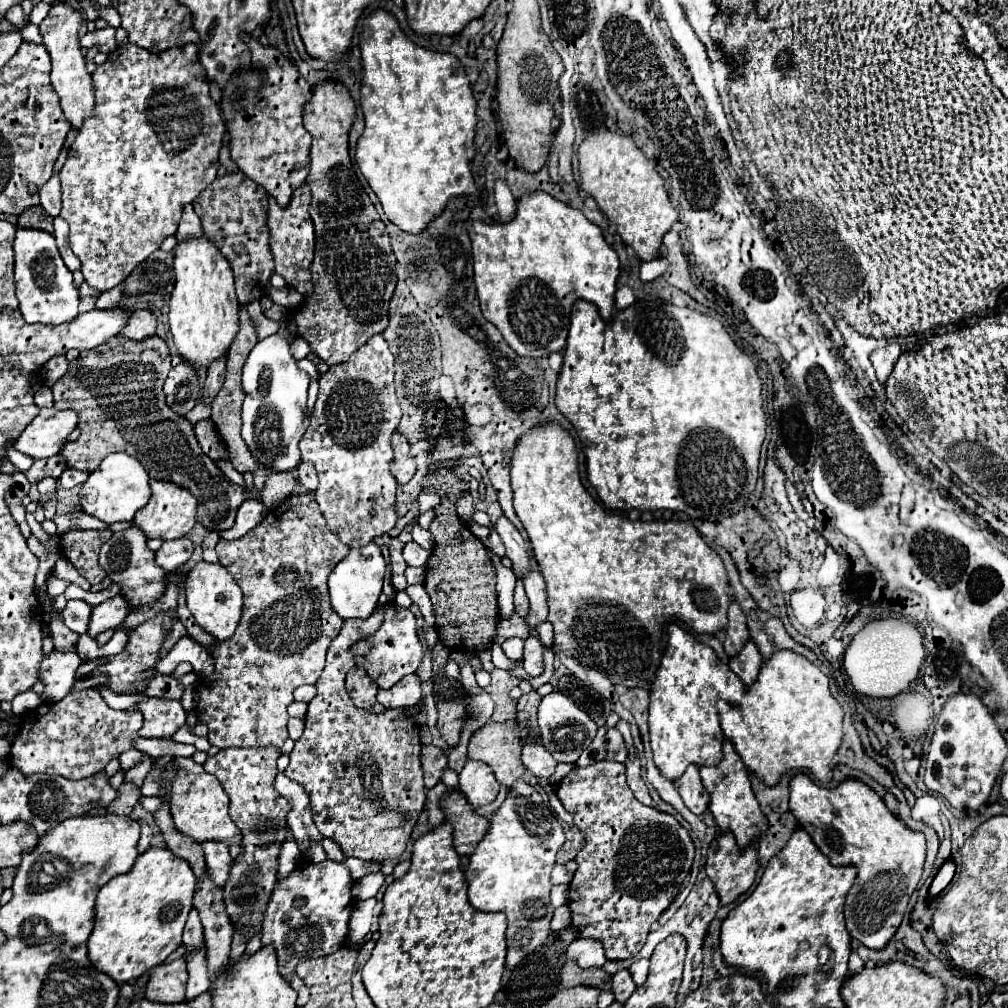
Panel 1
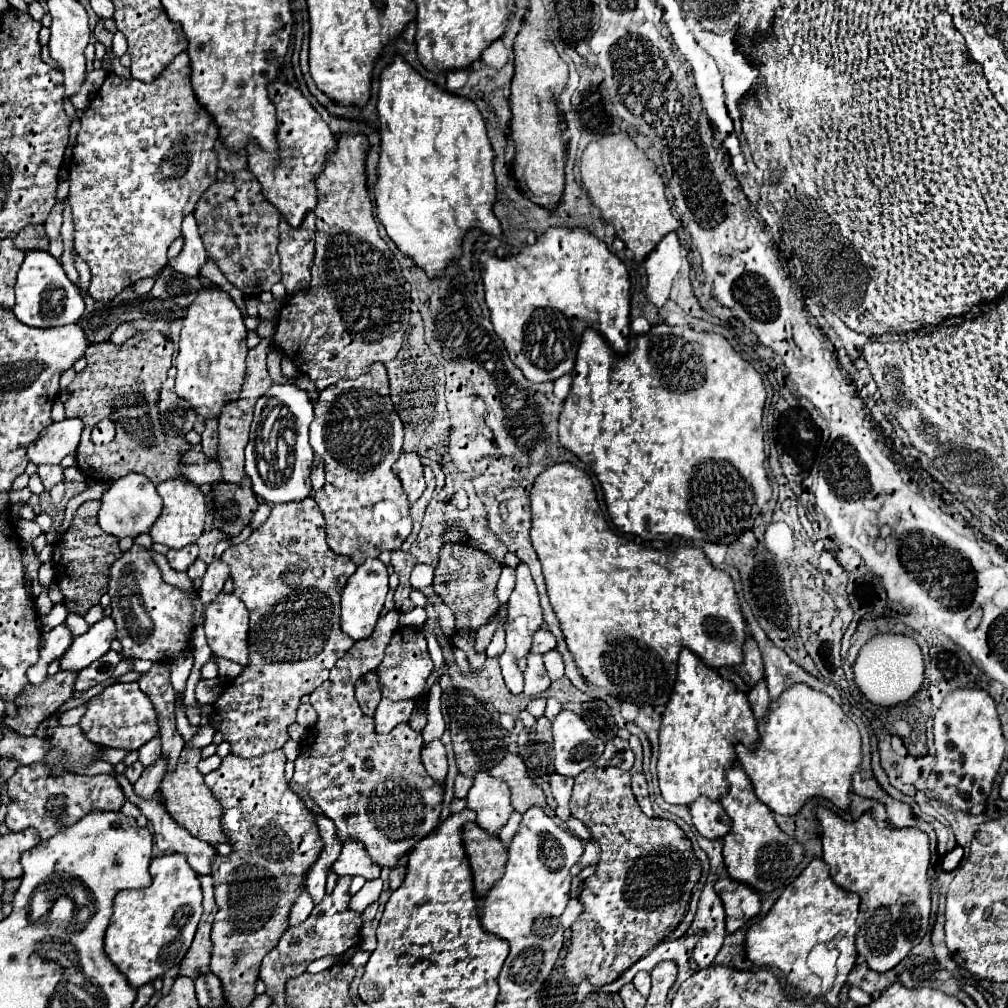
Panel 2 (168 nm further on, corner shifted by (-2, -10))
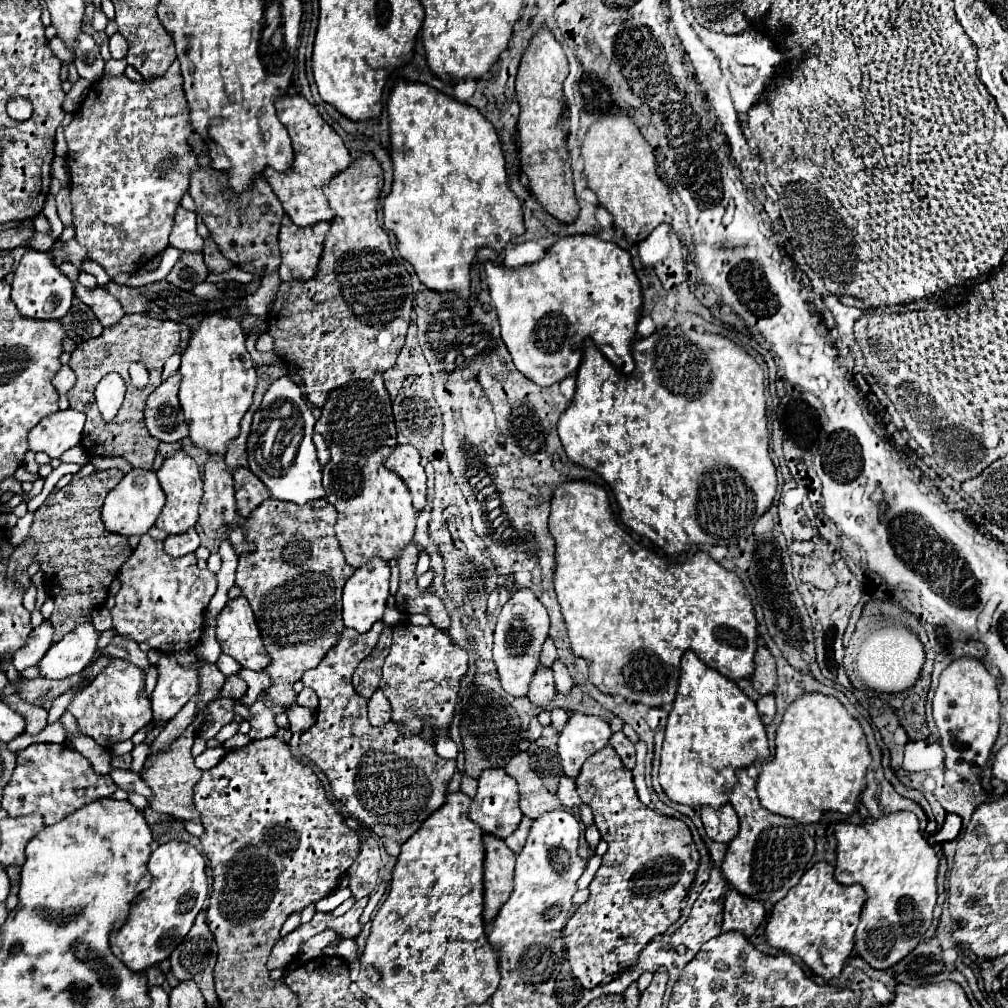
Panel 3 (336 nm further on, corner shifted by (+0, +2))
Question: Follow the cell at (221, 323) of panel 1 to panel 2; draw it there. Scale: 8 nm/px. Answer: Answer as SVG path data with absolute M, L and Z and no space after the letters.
M202 288L182 320L182 336L176 356L176 394L192 406L192 410L208 420L222 414L224 404L240 398L240 386L246 374L246 326L242 312L228 292Z

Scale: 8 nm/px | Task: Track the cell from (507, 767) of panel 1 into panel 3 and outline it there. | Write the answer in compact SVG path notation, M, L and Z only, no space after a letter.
M526 752L514 754L504 770L508 776L512 776L518 782L520 810L524 816L536 818L538 814L546 812L546 810L562 808L558 798L546 790L542 778L530 768Z

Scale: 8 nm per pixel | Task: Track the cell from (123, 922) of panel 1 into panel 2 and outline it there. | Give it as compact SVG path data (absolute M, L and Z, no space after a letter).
M164 854L152 860L150 864L152 884L142 890L122 890L114 898L112 922L106 930L106 956L116 964L116 968L128 978L132 988L140 988L156 978L162 978L172 966L180 964L192 938L196 934L200 916L202 916L202 888L198 874L188 866L186 858L180 854Z

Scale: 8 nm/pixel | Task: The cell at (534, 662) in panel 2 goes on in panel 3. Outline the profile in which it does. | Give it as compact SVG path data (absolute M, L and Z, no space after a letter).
M538 666L538 670L532 676L530 688L528 688L528 698L532 704L546 708L546 704L554 698L554 678L552 678L552 670L548 666Z

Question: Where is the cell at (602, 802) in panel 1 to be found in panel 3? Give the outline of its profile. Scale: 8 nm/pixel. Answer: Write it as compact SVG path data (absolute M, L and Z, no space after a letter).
M610 746L584 762L576 776L576 788L582 802L590 806L594 824L608 844L602 866L588 886L588 902L570 916L564 928L572 974L584 988L594 988L606 982L606 976L634 966L640 950L680 918L680 904L688 894L700 858L682 820L662 816L638 800L632 772L624 768Z

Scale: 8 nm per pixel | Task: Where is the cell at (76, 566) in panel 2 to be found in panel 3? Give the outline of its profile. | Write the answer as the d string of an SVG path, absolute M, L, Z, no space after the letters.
M112 468L72 480L36 510L30 534L38 542L38 554L34 558L42 564L44 584L56 604L50 616L50 622L54 624L54 642L62 640L78 624L92 620L92 610L104 604L110 582L116 578L122 562L132 554L128 538L108 532L100 518L106 494L122 480L122 476L124 472Z

